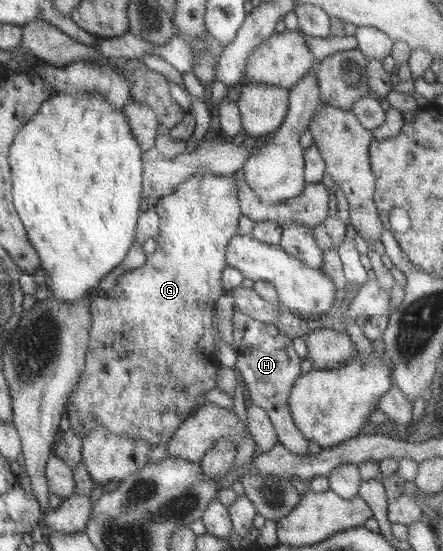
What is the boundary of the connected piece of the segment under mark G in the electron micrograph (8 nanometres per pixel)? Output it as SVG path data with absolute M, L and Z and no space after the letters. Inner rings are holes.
M196 173L186 182L177 185L174 194L162 197L156 203L155 210L159 217L159 233L154 238L156 250L148 253L144 266L128 271L117 278L115 286L108 291L93 292L90 296L92 332L91 348L87 353L87 370L83 374L83 380L79 381L79 388L71 394L68 405L68 416L70 416L70 428L72 428L81 438L91 434L96 428L110 430L113 434L125 436L132 440L144 440L150 445L168 443L174 437L174 433L190 415L196 412L198 402L202 400L200 396L212 390L216 386L216 373L218 373L218 360L214 356L214 302L223 296L225 289L223 286L223 270L229 264L227 262L227 246L231 238L239 233L238 223L243 216L238 203L238 187L234 175L217 175L212 173Z

